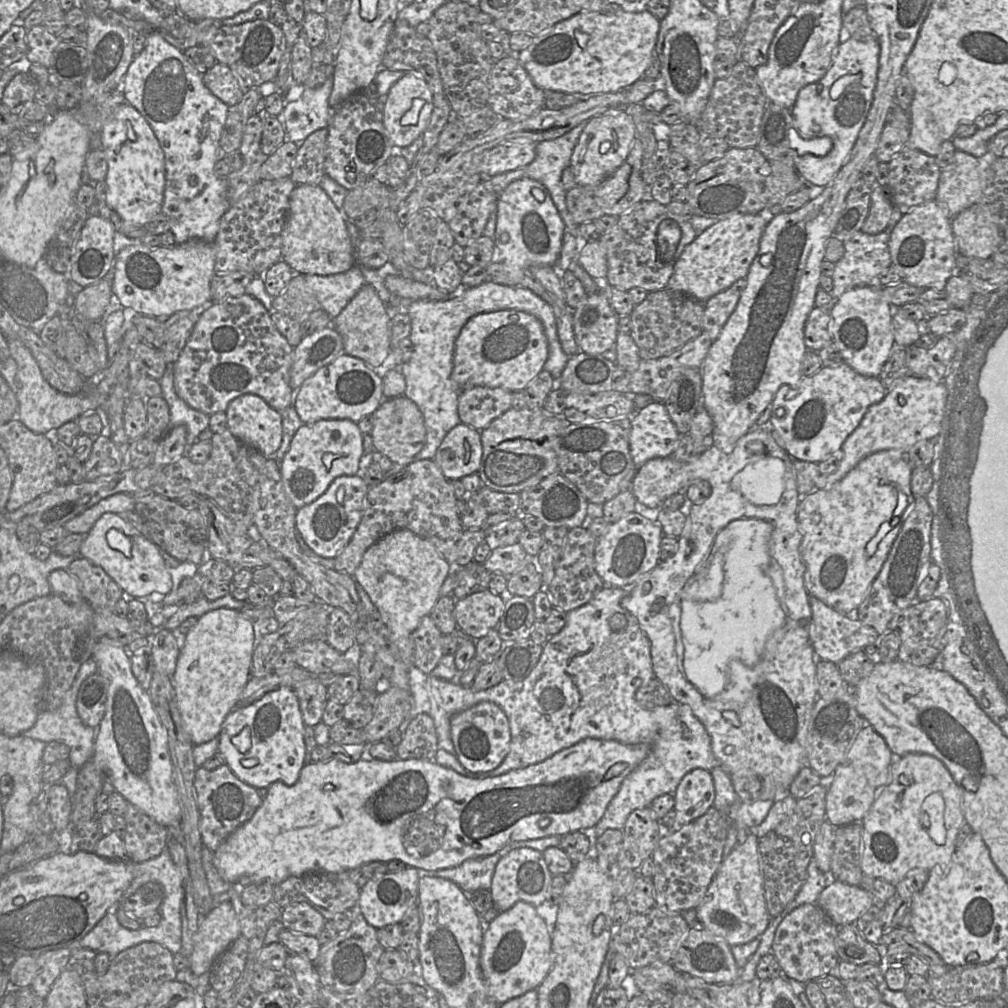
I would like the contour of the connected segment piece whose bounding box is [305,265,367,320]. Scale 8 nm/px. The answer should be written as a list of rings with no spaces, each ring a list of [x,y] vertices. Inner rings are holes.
[[[359,265],[346,272],[320,276],[305,275],[306,283],[314,291],[320,308],[334,320],[367,283]]]

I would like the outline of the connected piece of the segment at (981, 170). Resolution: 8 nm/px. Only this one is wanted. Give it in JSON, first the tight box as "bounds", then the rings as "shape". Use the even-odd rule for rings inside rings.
{"bounds":[935,150,986,219],"shape":[[[956,150],[949,163],[940,168],[935,199],[948,210],[953,219],[983,197],[986,167],[977,157]]]}

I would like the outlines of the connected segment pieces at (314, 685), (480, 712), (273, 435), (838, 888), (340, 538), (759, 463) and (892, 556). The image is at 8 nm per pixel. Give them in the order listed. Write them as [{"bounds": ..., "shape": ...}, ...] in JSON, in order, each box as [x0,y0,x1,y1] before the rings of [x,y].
[{"bounds":[295,677,328,727],"shape":[[[317,677],[309,678],[296,685],[295,693],[305,726],[315,727],[322,722],[328,701],[327,686]]]},{"bounds":[450,701,510,773],"shape":[[[482,701],[453,715],[450,733],[456,757],[472,773],[486,773],[496,769],[510,750],[509,720],[498,705],[489,701]]]},{"bounds":[226,394,283,457],"shape":[[[243,394],[232,400],[226,410],[227,427],[240,441],[262,453],[274,457],[283,440],[282,413],[255,394]]]},{"bounds":[818,880,872,926],"shape":[[[837,880],[828,885],[818,899],[818,905],[836,926],[856,923],[872,904],[872,895],[867,890]]]},{"bounds":[297,473,369,559],"shape":[[[361,473],[339,476],[317,500],[297,510],[297,530],[314,553],[335,559],[344,550],[362,519],[368,491],[369,487]]]},{"bounds":[732,455,785,505],"shape":[[[765,455],[736,474],[732,486],[755,505],[774,505],[781,498],[785,472],[782,459]]]},{"bounds":[854,497,932,636],"shape":[[[926,497],[915,498],[912,510],[904,520],[889,554],[871,584],[864,600],[854,613],[863,624],[872,627],[880,636],[889,630],[892,619],[902,610],[917,601],[920,584],[928,573],[931,560],[931,523],[932,510]]]}]

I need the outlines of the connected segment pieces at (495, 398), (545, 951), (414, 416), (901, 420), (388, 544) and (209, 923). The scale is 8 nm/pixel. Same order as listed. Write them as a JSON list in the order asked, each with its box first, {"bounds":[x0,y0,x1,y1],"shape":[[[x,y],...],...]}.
[{"bounds":[458,386,513,431],"shape":[[[476,386],[458,395],[458,413],[462,423],[482,431],[512,407],[513,392],[502,388]]]},{"bounds":[480,901,552,1005],"shape":[[[519,901],[509,910],[499,913],[485,930],[480,955],[482,975],[490,995],[500,1005],[530,990],[538,989],[550,970],[552,955],[552,932],[537,913],[536,907]]]},{"bounds":[372,395,426,475],"shape":[[[405,395],[385,398],[373,416],[372,439],[374,448],[391,460],[392,469],[387,475],[393,475],[416,460],[418,454],[424,448],[426,442],[424,416],[418,406]]]},{"bounds":[815,374,947,489],"shape":[[[908,374],[904,378],[897,380],[897,383],[894,385],[894,387],[886,393],[886,395],[884,396],[884,398],[880,402],[873,404],[869,407],[868,411],[866,412],[866,414],[863,417],[859,426],[847,437],[842,448],[839,449],[843,452],[843,458],[842,458],[839,466],[837,467],[836,471],[832,474],[829,474],[829,475],[820,474],[816,478],[815,487],[817,489],[830,488],[835,483],[837,483],[838,481],[843,479],[862,459],[864,459],[865,457],[867,457],[875,452],[882,451],[882,450],[890,450],[890,449],[895,449],[895,450],[899,450],[902,452],[907,452],[914,444],[916,444],[920,441],[925,441],[925,440],[933,441],[934,445],[935,445],[935,438],[937,437],[939,431],[940,431],[942,417],[944,416],[944,408],[945,408],[946,399],[947,399],[946,387],[945,387],[943,382],[935,382],[935,381],[932,381],[930,379],[918,377],[918,376],[915,376],[912,374]]]},{"bounds":[354,529,450,668],"shape":[[[399,529],[387,534],[368,548],[363,555],[361,564],[355,571],[354,578],[357,585],[366,591],[382,616],[387,627],[387,640],[408,668],[414,666],[413,633],[417,630],[422,619],[430,615],[441,597],[441,589],[449,575],[449,570],[450,563],[430,541],[410,530]]]},{"bounds":[189,902,241,976],"shape":[[[222,902],[200,919],[189,969],[195,976],[210,972],[217,958],[241,935],[231,902]]]}]

